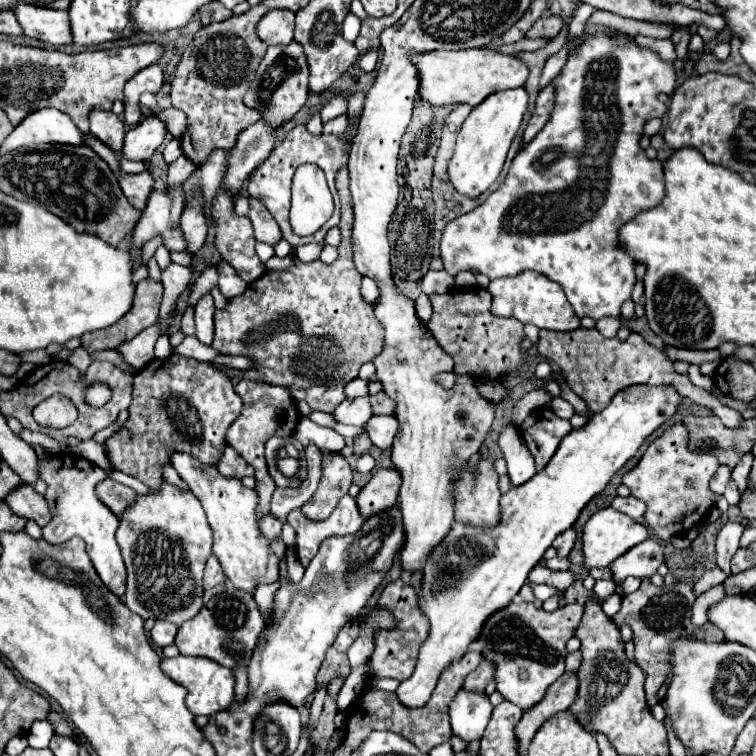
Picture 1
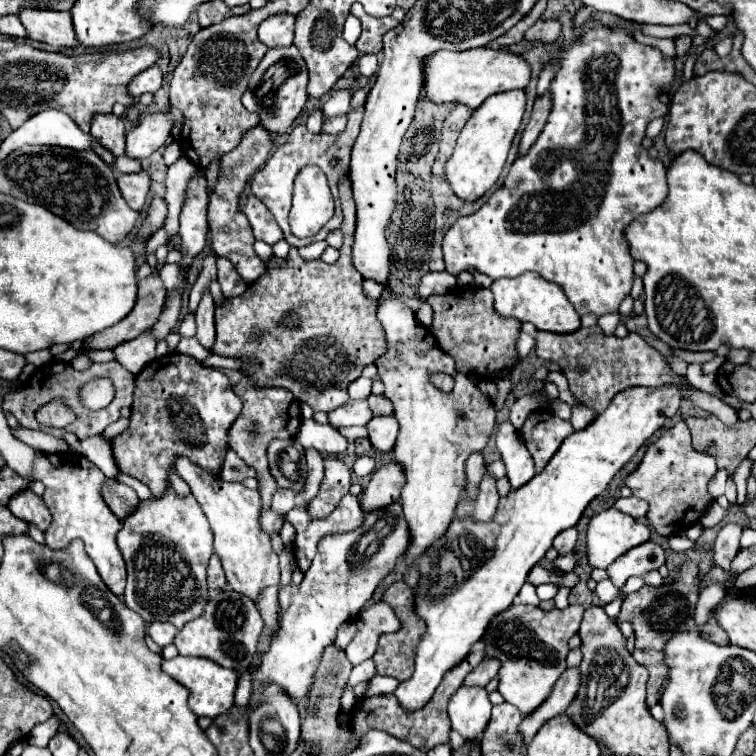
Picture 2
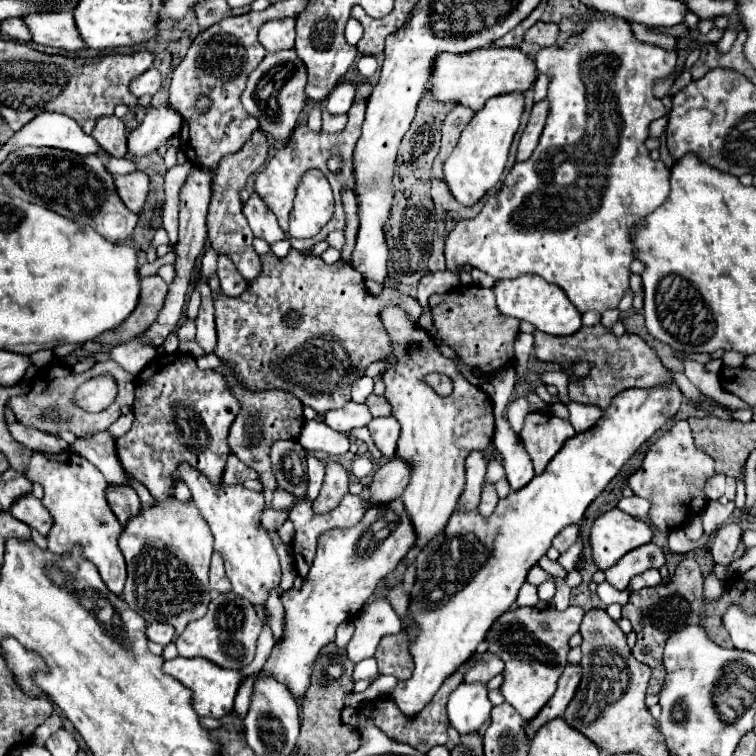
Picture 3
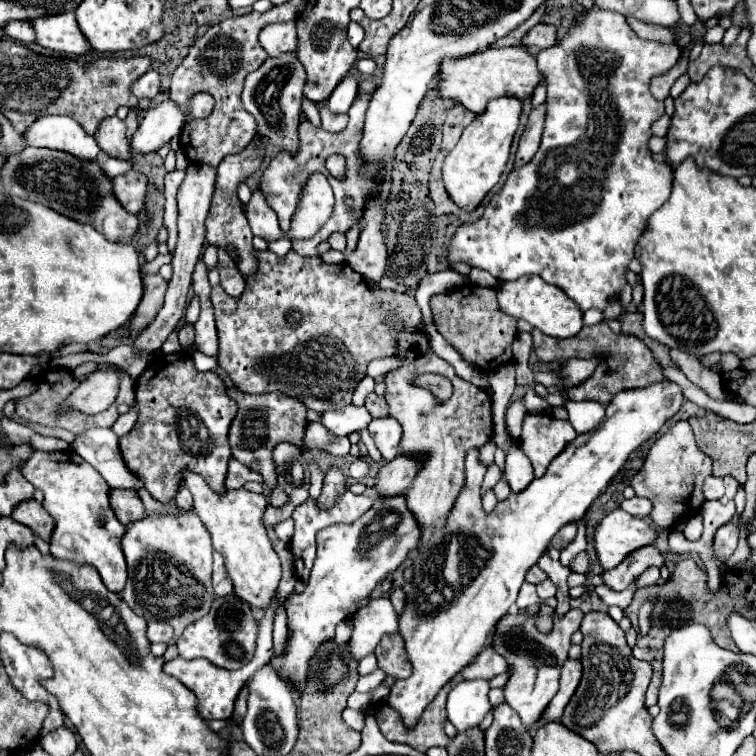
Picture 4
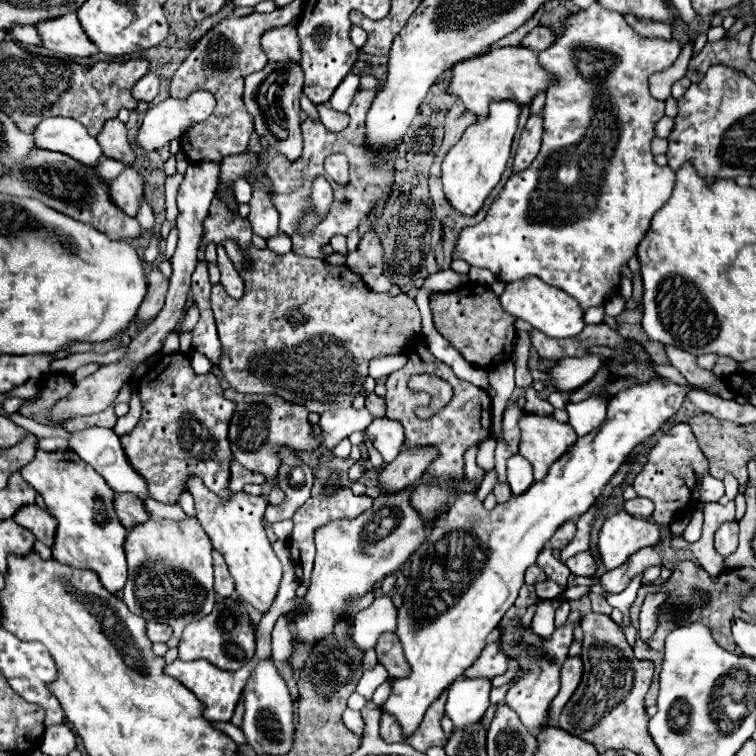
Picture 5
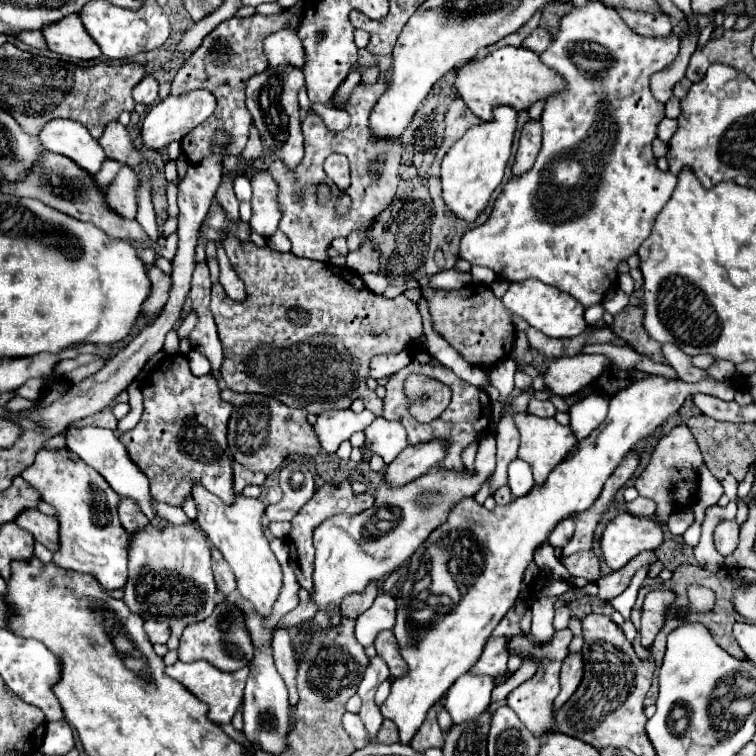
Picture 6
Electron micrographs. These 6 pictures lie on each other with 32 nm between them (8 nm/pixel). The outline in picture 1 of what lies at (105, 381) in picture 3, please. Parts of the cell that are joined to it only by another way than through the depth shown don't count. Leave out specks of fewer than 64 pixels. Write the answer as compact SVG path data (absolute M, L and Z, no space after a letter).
M92 384L88 390L86 390L86 400L88 404L92 406L102 406L108 402L108 396L110 396L110 390L106 384Z

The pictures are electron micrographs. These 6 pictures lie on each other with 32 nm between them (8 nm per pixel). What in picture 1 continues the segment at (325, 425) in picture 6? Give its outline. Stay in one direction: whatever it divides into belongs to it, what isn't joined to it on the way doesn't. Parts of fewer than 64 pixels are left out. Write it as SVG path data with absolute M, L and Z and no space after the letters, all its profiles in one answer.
M360 396L360 398L346 398L332 414L338 422L342 424L352 424L352 426L366 426L366 422L372 416L372 406L370 406L370 396Z

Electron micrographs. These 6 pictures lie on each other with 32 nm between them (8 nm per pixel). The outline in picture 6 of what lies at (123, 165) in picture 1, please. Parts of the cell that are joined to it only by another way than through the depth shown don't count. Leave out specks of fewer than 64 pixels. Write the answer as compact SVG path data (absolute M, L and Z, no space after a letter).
M104 160L102 168L100 168L98 174L96 174L96 184L100 182L100 184L106 188L106 186L116 178L116 174L118 174L120 168L122 168L120 162L116 162L116 160Z

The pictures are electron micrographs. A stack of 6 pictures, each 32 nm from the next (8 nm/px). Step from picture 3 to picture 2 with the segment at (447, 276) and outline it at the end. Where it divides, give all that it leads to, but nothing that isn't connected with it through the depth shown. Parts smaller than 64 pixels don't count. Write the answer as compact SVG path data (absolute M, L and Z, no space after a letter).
M446 270L442 272L428 272L418 286L418 292L422 298L428 298L430 294L446 294L456 288L456 276L448 274Z

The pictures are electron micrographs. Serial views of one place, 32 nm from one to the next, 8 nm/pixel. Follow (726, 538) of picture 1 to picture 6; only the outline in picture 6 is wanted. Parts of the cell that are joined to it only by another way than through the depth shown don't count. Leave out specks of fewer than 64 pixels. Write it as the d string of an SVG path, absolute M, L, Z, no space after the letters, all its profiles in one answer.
M734 520L720 522L714 532L714 544L722 556L732 554L738 546L738 524Z

